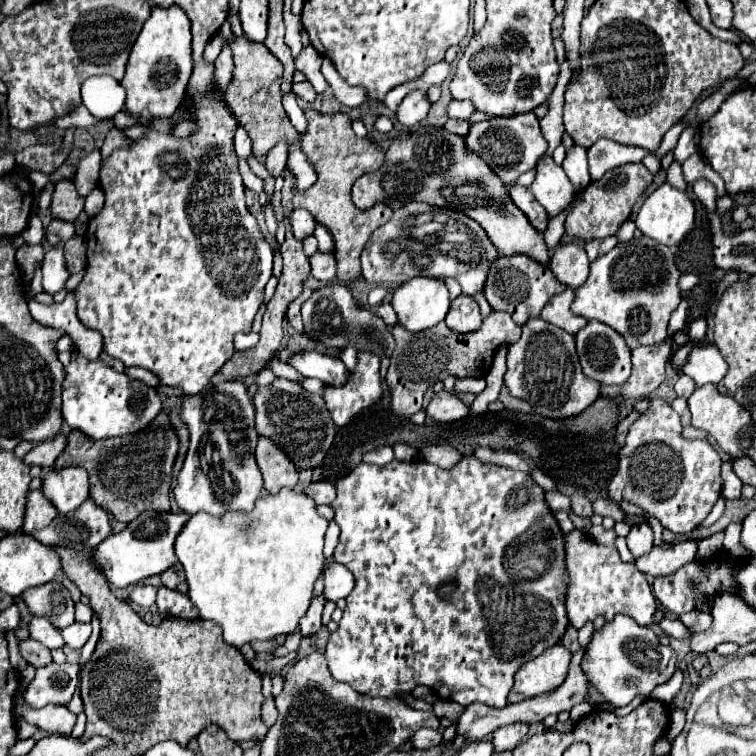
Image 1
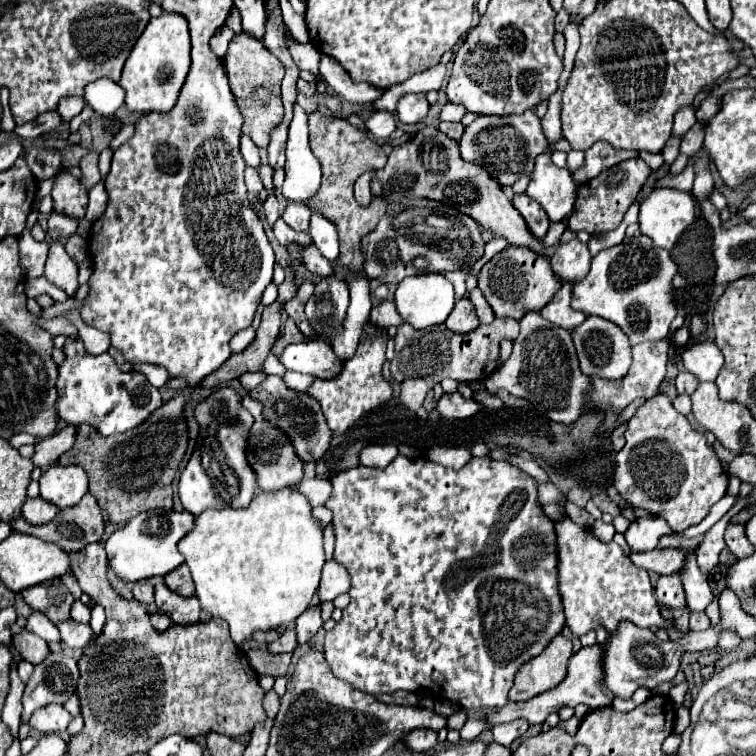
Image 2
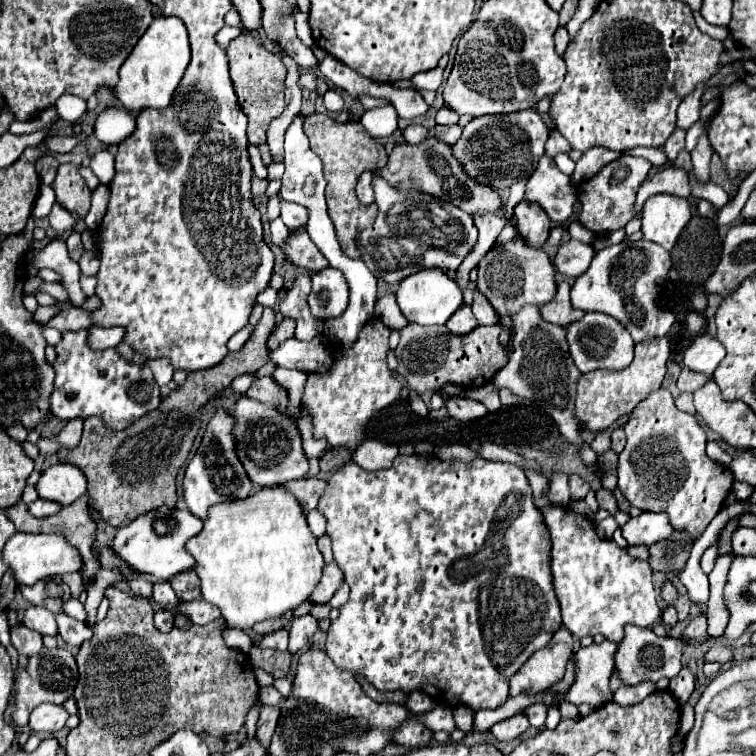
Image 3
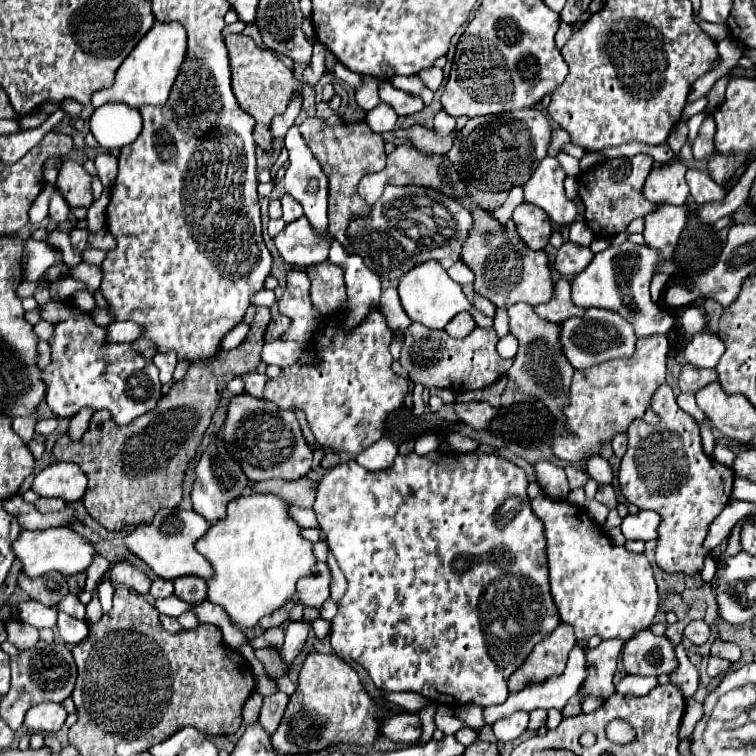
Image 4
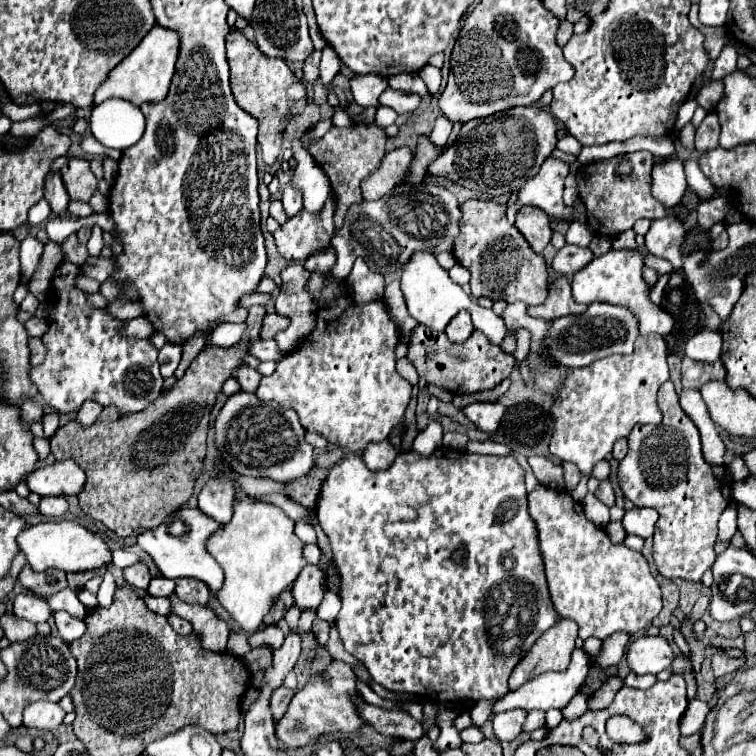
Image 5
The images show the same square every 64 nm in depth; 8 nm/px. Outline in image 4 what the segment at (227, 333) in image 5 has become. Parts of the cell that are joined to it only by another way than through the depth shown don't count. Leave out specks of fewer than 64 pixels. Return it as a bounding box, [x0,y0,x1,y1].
[220,324,248,350]

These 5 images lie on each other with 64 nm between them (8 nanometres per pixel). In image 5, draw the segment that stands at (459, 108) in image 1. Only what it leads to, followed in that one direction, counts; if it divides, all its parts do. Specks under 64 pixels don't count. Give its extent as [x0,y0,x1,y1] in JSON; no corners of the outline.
[430,116,452,148]

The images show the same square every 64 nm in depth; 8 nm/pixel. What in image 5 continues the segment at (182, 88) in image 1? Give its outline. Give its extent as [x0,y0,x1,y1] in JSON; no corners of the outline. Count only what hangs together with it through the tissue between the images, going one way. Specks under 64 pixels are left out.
[94,26,180,106]

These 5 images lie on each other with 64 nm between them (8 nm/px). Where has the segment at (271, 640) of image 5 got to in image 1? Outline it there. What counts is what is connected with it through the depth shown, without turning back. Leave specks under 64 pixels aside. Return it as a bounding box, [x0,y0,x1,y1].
[274,630,302,656]

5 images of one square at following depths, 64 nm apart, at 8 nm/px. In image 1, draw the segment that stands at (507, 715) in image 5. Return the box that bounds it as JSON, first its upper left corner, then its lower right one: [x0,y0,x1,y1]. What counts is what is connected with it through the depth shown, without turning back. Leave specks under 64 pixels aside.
[492,724,528,752]

